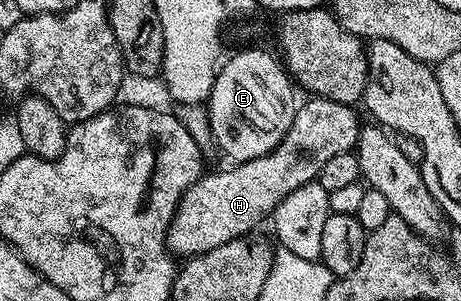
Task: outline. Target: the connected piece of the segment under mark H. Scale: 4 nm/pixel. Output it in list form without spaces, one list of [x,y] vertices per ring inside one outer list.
[[[308,97],[296,108],[296,116],[282,141],[270,153],[262,157],[254,157],[245,163],[228,165],[225,171],[212,171],[200,176],[199,181],[190,185],[186,193],[180,198],[178,209],[168,226],[167,250],[173,256],[191,257],[201,255],[210,249],[218,249],[218,245],[226,245],[231,239],[245,238],[260,222],[267,220],[272,210],[278,206],[283,199],[289,198],[294,189],[302,189],[307,183],[317,182],[320,178],[322,165],[338,157],[338,153],[352,151],[360,136],[362,120],[356,116],[357,108],[347,103],[339,103],[333,99],[321,99],[319,97]]]

